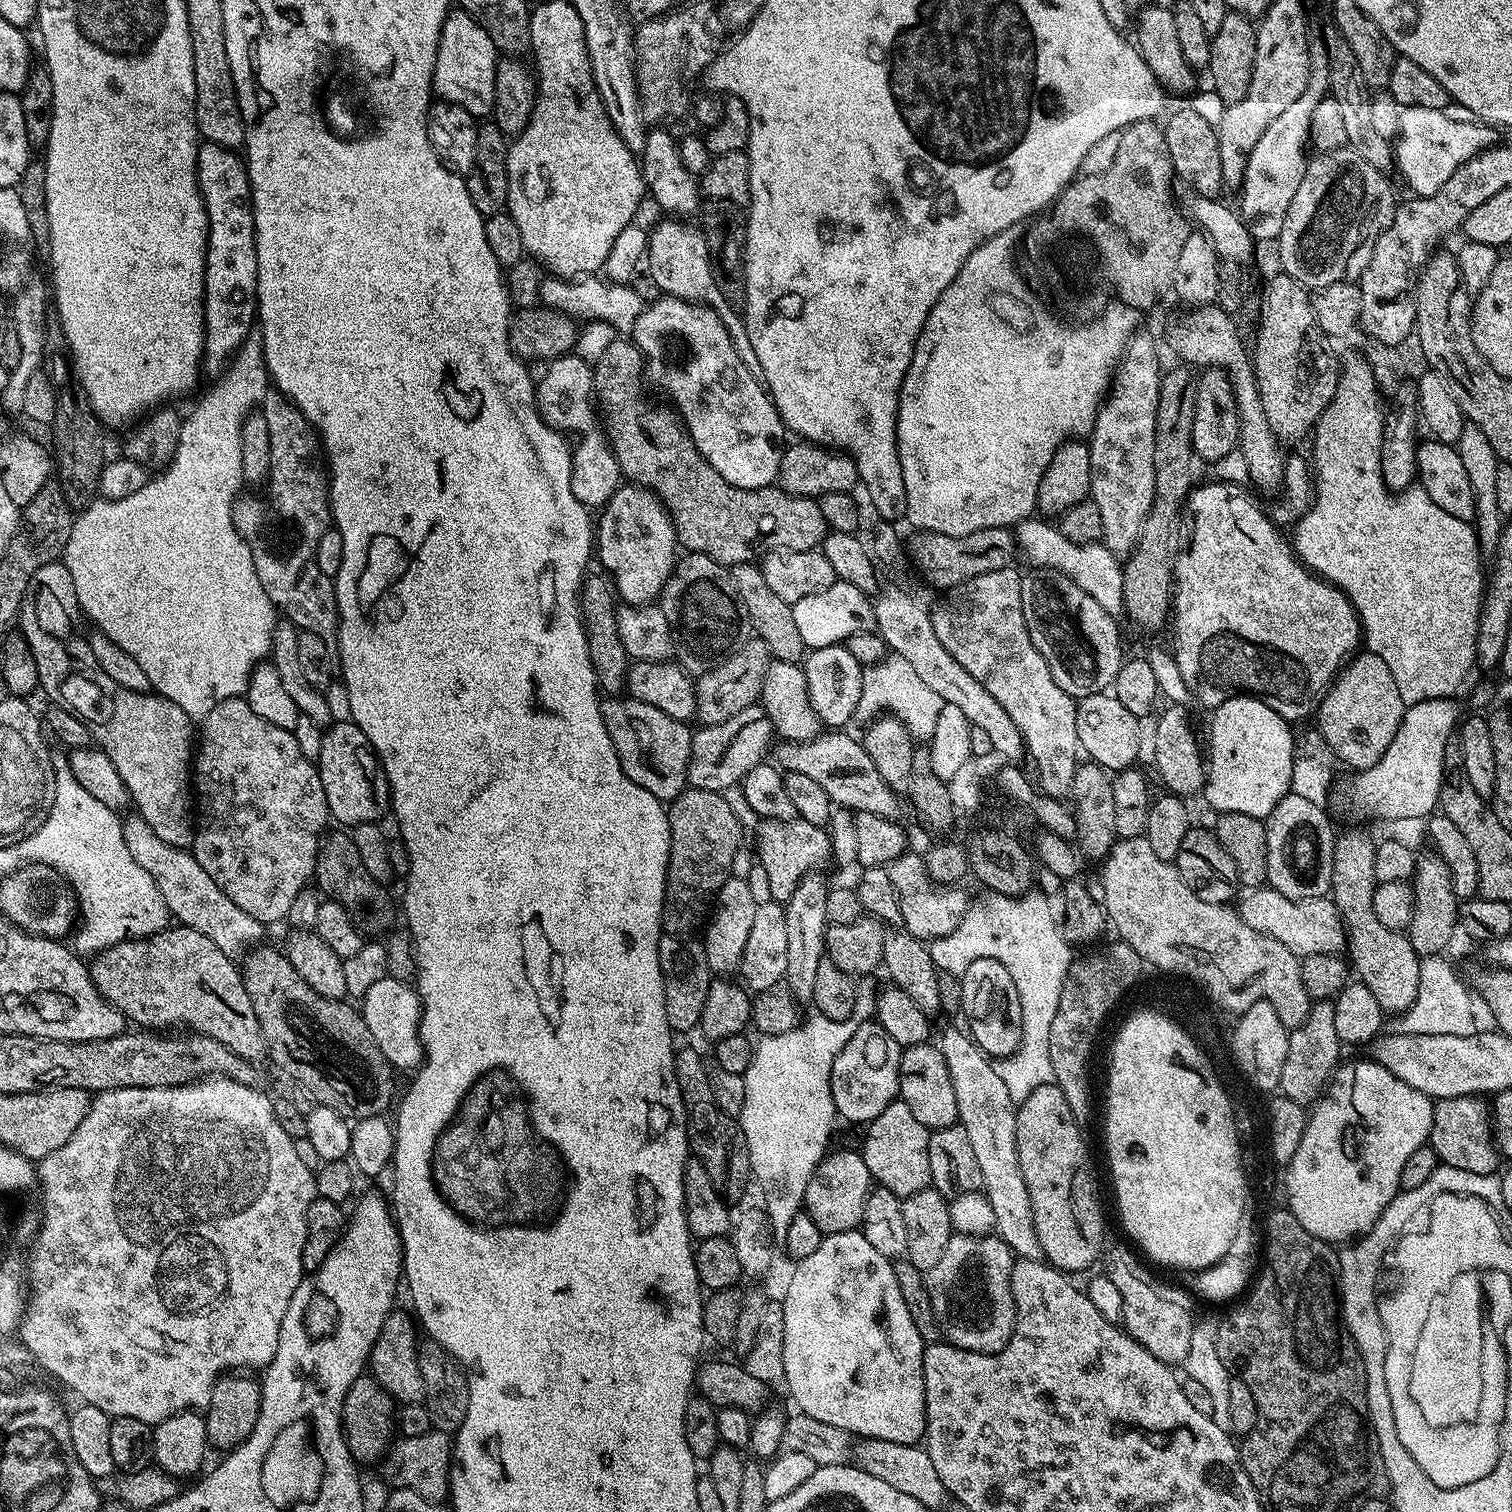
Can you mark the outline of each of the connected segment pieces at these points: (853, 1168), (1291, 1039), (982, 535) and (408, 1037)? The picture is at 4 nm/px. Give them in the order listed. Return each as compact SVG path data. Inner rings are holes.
M859 1151L834 1152L820 1161L804 1195L803 1211L808 1213L814 1226L825 1234L857 1231L864 1222L866 1198L874 1187L870 1170L866 1170L866 1162Z
M1331 999L1317 1000L1302 1026L1288 1033L1288 1053L1282 1066L1279 1091L1298 1104L1311 1105L1320 1099L1322 1089L1331 1081L1338 1065L1342 1045L1338 1030L1334 1030L1334 1003Z
M987 528L986 530L974 530L970 534L965 536L938 536L935 534L929 534L922 531L917 531L915 533L916 537L912 540L912 556L916 559L916 568L933 584L934 587L940 588L939 590L947 590L958 586L962 582L966 582L970 578L978 578L978 574L990 574L990 570L1002 570L1003 568L1009 567L1013 563L1012 559L1017 559L1018 549L1016 547L1016 537L1013 535L1008 528Z
M383 976L362 998L362 1015L366 1026L370 1026L370 1034L374 1034L374 1042L378 1042L378 1050L386 1054L386 1058L392 1063L393 1069L409 1068L415 1070L424 1063L424 1047L420 1041L420 994L411 983L396 980L393 976Z

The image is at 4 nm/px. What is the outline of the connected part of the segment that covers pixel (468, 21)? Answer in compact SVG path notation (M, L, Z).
M463 10L449 11L440 30L432 91L441 101L464 107L475 118L491 117L492 105L495 102L494 80L497 63L497 48L475 18Z

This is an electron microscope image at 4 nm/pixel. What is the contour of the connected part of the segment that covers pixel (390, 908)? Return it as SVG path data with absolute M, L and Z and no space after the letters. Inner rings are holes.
M342 830L331 834L321 843L317 856L317 866L314 880L319 891L329 899L343 906L355 922L356 927L363 933L387 931L394 918L394 906L388 894L388 888L372 879L370 872L365 869L358 848L349 833Z

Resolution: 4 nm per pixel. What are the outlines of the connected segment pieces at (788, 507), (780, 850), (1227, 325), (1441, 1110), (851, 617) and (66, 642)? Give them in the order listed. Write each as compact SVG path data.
M617 338L594 361L594 400L602 413L603 427L604 424L608 427L608 440L612 443L610 452L616 458L618 472L624 475L625 481L649 488L664 503L665 510L672 515L672 525L676 527L676 538L681 549L706 554L725 566L735 566L755 561L758 554L774 552L777 548L810 552L823 545L830 531L828 519L813 497L791 496L779 486L739 488L726 482L726 478L722 478L722 474L706 462L706 458L702 458L679 415L671 407L668 409L660 404L651 404L643 396L645 381L642 377L645 372L644 356L638 345L631 339Z
M799 818L787 822L761 819L759 823L760 829L756 832L758 862L762 870L766 870L773 901L785 905L803 876L815 873L832 860L832 840L825 829Z
M1218 304L1203 305L1194 312L1176 321L1170 328L1166 342L1171 352L1178 356L1181 363L1188 366L1198 365L1198 368L1216 367L1227 373L1231 382L1231 389L1234 390L1235 404L1238 406L1240 421L1248 420L1248 424L1260 424L1260 416L1266 416L1262 407L1261 395L1258 394L1256 372L1253 370L1251 355L1245 350L1238 330L1233 322L1235 320L1231 313L1221 310Z
M1455 1096L1435 1101L1432 1110L1432 1129L1428 1138L1441 1165L1483 1176L1491 1176L1497 1171L1498 1153L1492 1139L1490 1108L1482 1101L1480 1096Z
M837 579L836 583L818 594L806 594L806 598L798 598L798 602L791 606L798 634L802 634L802 642L808 650L844 644L854 634L870 632L876 627L876 615L869 593L842 579Z
M53 562L34 570L20 603L18 632L28 643L38 666L39 691L44 691L55 707L74 714L74 718L88 727L95 747L108 755L110 762L114 762L114 770L118 770L122 782L126 782L128 799L140 811L137 812L139 819L145 820L162 842L170 842L175 848L191 849L194 812L190 807L190 769L194 764L194 721L182 706L174 706L174 702L164 696L118 686L118 682L114 682L94 658L89 637L80 636L80 624L76 621L76 616L80 615L74 578L70 578L70 570L63 562Z

